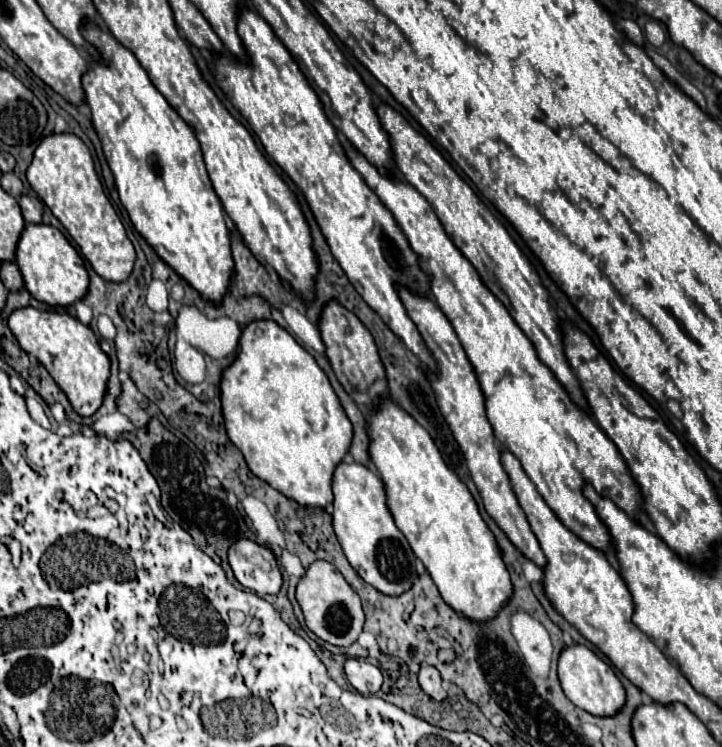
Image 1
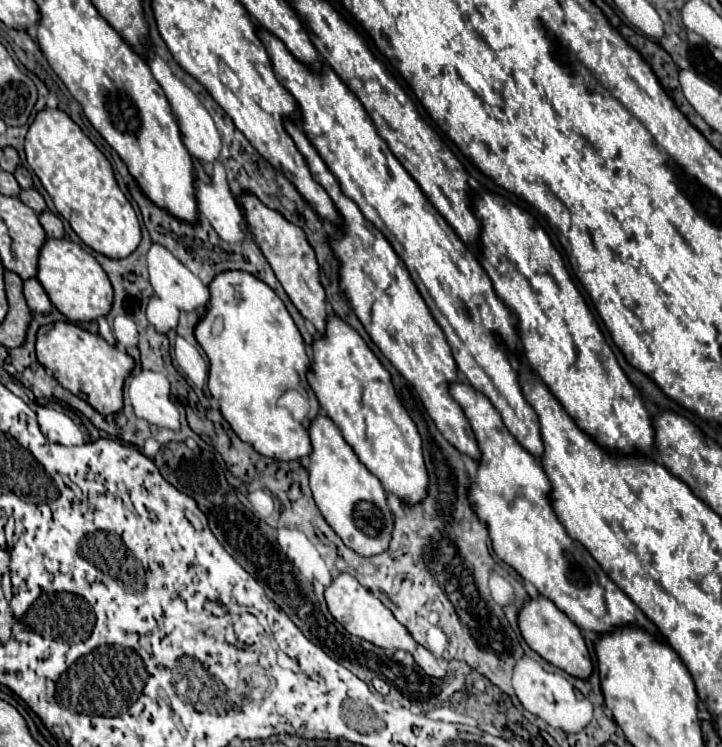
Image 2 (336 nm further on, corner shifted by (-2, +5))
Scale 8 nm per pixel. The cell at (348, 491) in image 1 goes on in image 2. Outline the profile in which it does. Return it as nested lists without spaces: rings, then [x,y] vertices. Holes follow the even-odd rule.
[[[319,414],[315,420],[311,420],[309,438],[313,448],[307,468],[309,486],[323,518],[335,530],[335,534],[357,554],[373,556],[385,552],[391,540],[393,516],[379,478],[363,466],[363,462],[345,442],[341,430],[329,420],[329,416]]]

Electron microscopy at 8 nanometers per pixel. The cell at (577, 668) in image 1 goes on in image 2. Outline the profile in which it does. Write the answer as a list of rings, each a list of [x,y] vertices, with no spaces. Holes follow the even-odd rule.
[[[545,596],[529,598],[517,614],[517,626],[521,630],[523,640],[541,658],[545,658],[547,662],[551,662],[553,666],[565,670],[567,674],[571,674],[575,678],[589,678],[591,676],[593,662],[589,658],[589,650],[585,646],[581,630],[563,612],[559,612],[551,600],[547,600]]]

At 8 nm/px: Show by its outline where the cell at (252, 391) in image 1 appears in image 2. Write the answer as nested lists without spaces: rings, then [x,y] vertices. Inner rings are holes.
[[[225,270],[225,274],[217,274],[213,282],[209,282],[209,306],[205,316],[195,326],[195,338],[203,352],[209,358],[209,390],[211,396],[219,402],[223,418],[231,424],[233,432],[243,440],[253,444],[253,448],[269,458],[277,460],[299,460],[301,456],[311,454],[311,442],[307,434],[307,424],[293,420],[293,416],[277,408],[277,398],[285,390],[299,390],[309,400],[309,420],[319,414],[319,402],[305,382],[305,372],[309,368],[309,356],[303,346],[303,338],[289,316],[281,298],[265,286],[253,274],[245,274],[243,270]]]

